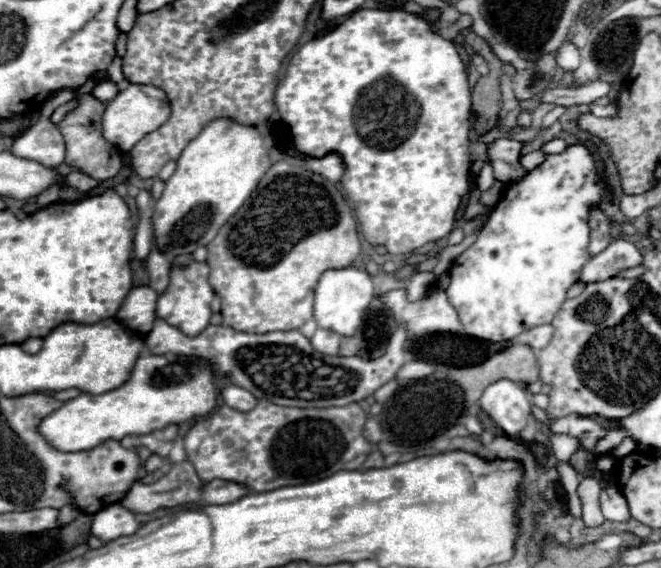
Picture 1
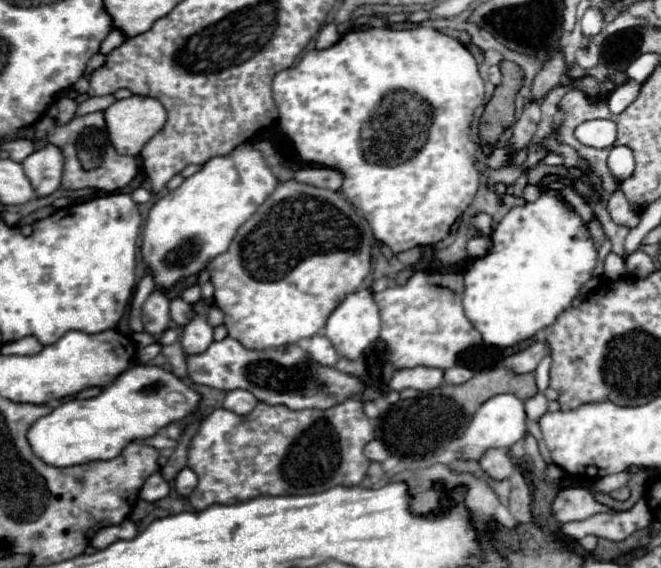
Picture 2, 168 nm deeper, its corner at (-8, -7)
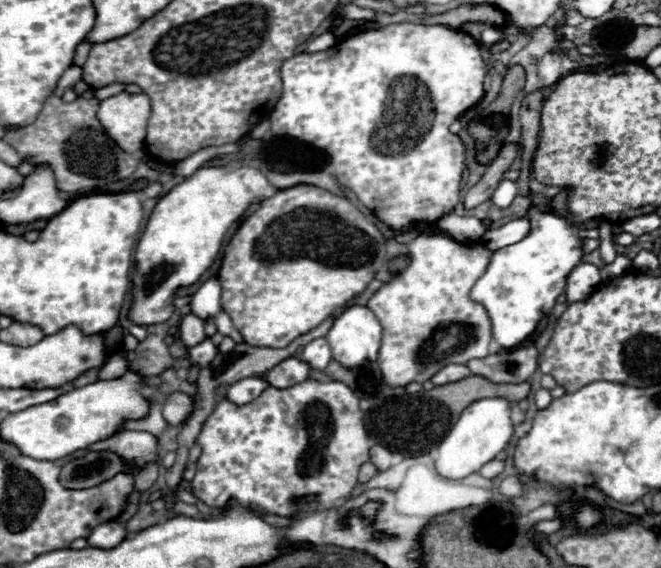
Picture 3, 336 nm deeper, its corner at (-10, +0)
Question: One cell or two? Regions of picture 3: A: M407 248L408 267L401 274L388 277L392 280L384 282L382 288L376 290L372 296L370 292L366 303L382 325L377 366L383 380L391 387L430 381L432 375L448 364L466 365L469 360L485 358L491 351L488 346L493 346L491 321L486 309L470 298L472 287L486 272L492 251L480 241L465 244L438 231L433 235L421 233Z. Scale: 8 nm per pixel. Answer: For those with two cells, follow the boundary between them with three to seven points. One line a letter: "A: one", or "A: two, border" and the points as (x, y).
A: one

